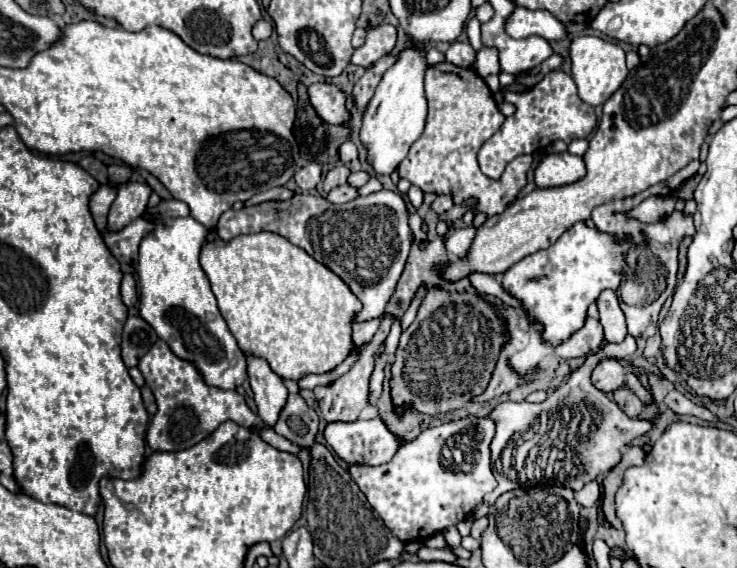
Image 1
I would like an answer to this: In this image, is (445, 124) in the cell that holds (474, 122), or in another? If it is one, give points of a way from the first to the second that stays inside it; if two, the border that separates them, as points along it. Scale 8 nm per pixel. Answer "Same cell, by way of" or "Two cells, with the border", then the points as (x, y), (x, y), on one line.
Same cell, by way of (459, 125)

